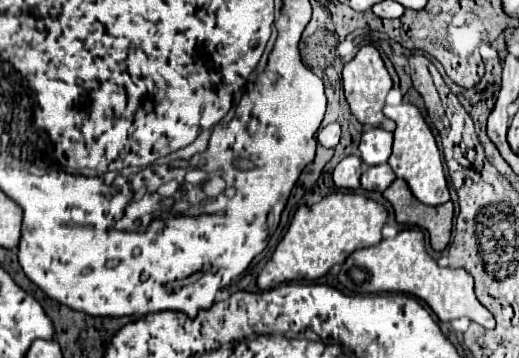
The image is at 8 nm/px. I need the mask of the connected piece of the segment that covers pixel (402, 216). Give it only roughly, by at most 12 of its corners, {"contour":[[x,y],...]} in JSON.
{"contour":[[404,179],[384,197],[396,221],[428,231],[434,251],[444,251],[452,229],[452,201],[420,203]]}

